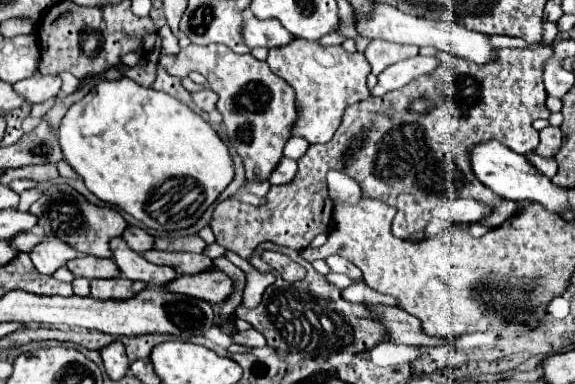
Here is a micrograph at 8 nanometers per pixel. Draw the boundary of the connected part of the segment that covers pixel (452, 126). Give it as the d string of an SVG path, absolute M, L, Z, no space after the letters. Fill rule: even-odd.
M506 48L498 52L500 58L496 58L492 66L472 66L472 62L450 56L436 72L400 90L348 106L334 138L328 144L312 144L298 160L296 178L290 184L272 186L266 196L266 206L256 208L244 202L220 202L216 206L210 222L216 242L244 260L250 260L252 252L262 242L274 242L294 250L308 248L320 232L330 228L324 190L326 172L330 168L352 176L366 196L398 208L392 222L392 234L396 238L408 238L424 230L432 218L430 212L440 200L448 198L474 198L492 206L492 214L482 220L482 224L492 228L512 218L518 204L498 198L476 180L468 157L472 144L484 140L498 140L522 155L538 146L539 133L532 128L532 123L536 118L550 116L542 66L552 56L552 48ZM422 92L424 98L436 104L436 110L426 116L408 110L408 104Z

